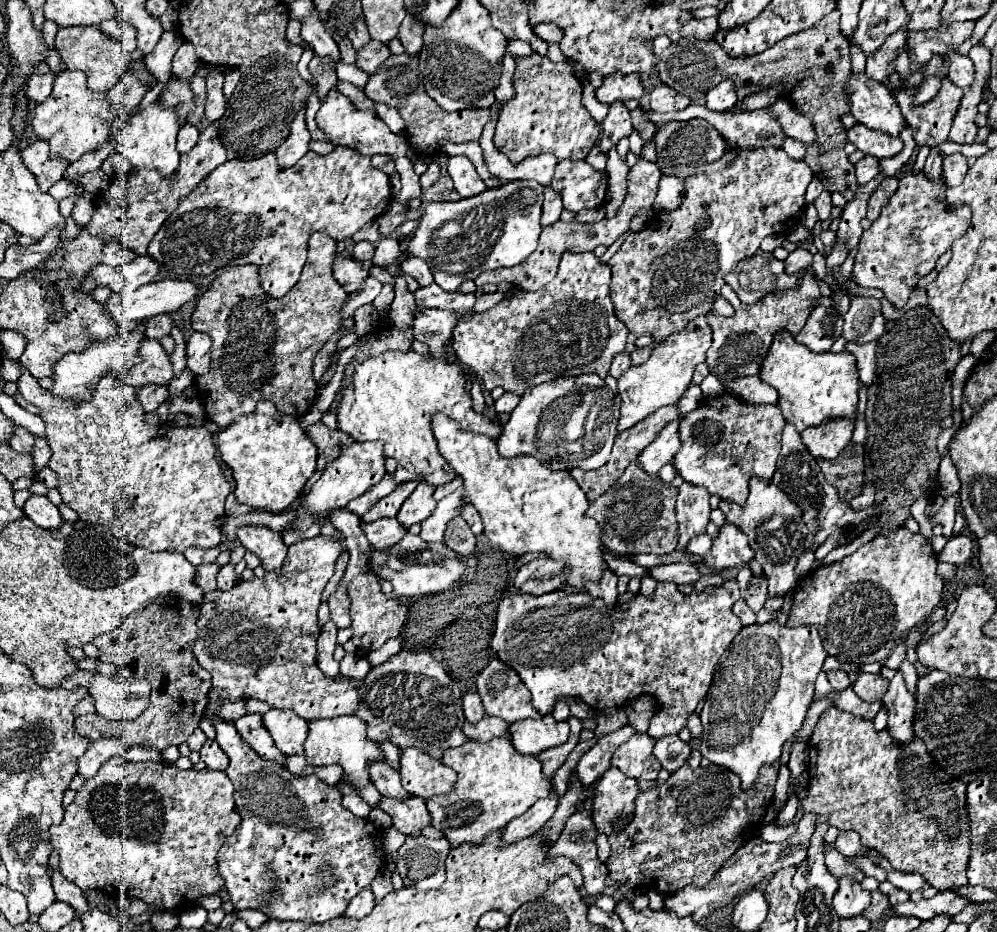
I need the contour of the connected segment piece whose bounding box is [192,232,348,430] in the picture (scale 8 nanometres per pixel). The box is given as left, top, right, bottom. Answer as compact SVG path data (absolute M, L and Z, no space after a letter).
M312 234L308 240L308 260L300 274L300 280L294 288L282 298L270 298L260 286L258 266L234 266L224 270L206 292L200 294L198 304L192 314L192 328L206 332L212 338L212 368L206 376L194 380L194 388L198 390L198 398L206 410L206 418L218 424L218 428L226 428L236 416L254 412L256 402L270 400L276 404L278 412L300 418L304 416L316 402L318 384L312 378L312 360L316 352L330 340L336 332L336 310L340 310L340 302L348 296L342 286L332 278L332 262L336 258L336 240L328 234Z

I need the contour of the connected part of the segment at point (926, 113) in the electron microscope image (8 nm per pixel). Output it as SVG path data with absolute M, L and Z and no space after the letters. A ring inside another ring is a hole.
M900 48L898 54L896 54L894 70L896 70L898 76L900 76L900 88L894 90L894 98L896 98L898 106L902 108L902 114L904 114L906 122L914 128L914 140L916 140L916 144L938 146L938 144L942 144L942 142L948 140L948 132L950 132L950 126L952 126L952 118L954 118L954 114L956 114L956 106L960 104L960 94L962 94L962 90L960 90L958 86L954 86L948 78L942 78L942 86L940 86L940 90L936 92L936 96L934 96L932 100L920 104L920 106L914 106L914 96L916 96L916 92L920 90L920 86L924 84L924 80L926 80L928 76L936 74L942 66L944 66L944 58L942 58L940 54L934 54L932 60L924 62L924 66L922 66L922 70L920 70L920 72L922 72L922 82L916 84L916 86L912 86L912 84L910 84L910 78L912 78L916 72L910 70L910 52L908 52L908 48Z

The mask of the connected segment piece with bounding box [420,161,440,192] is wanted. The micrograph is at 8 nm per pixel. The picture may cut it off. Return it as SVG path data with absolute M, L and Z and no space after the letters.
M432 162L427 171L420 176L422 192L425 192L440 177L440 167L437 162Z

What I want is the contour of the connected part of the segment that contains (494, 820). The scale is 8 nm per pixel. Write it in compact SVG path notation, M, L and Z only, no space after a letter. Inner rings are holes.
M508 736L490 742L474 742L446 750L442 762L458 772L454 790L446 796L426 800L432 826L450 838L452 848L460 844L482 844L488 834L504 828L512 818L522 816L536 800L552 792L552 782L544 778L542 764L534 756L522 756L514 750Z

